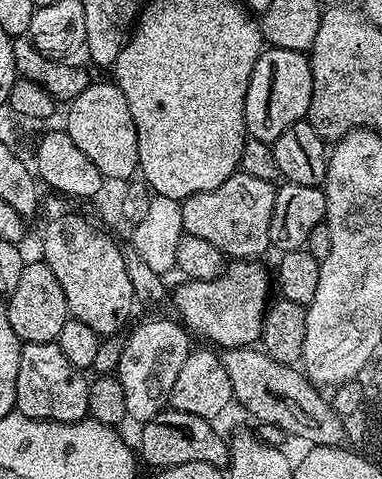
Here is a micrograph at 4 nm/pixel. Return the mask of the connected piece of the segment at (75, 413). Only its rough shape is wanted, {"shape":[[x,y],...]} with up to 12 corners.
{"shape":[[24,343],[16,411],[73,422],[89,385],[58,343]]}

